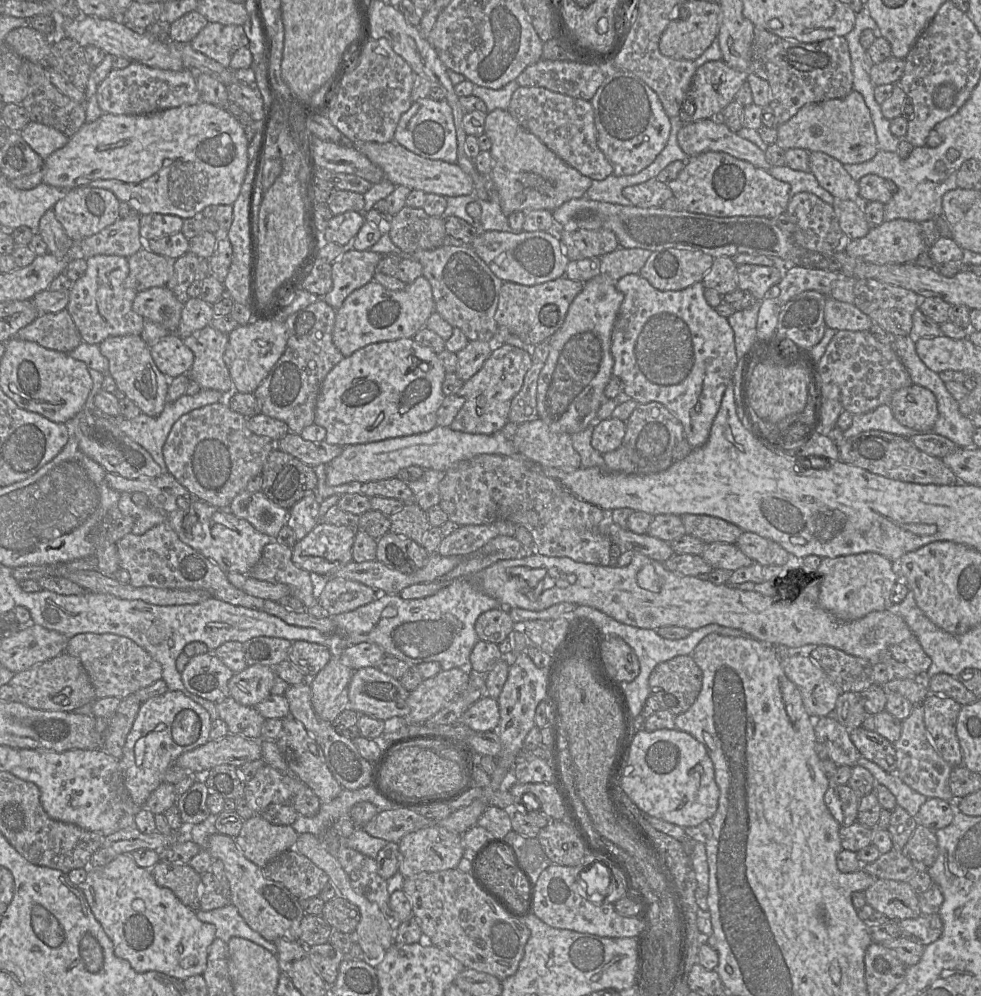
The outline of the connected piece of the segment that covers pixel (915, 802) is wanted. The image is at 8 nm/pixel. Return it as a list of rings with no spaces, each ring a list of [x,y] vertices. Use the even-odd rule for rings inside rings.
[[[860,757],[857,765],[867,769],[873,775],[877,784],[887,787],[895,796],[897,805],[905,809],[912,817],[917,815],[922,804],[928,799],[906,785],[897,774],[884,771],[877,764],[864,757]]]

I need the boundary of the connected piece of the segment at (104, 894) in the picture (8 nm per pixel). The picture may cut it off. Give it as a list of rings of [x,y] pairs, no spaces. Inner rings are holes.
[[[119,854],[105,866],[90,867],[85,881],[77,886],[111,939],[116,956],[128,961],[135,971],[157,971],[178,980],[203,974],[209,947],[215,939],[215,926],[199,920],[196,912],[184,905],[171,889],[159,886],[151,869],[138,866],[131,854]]]

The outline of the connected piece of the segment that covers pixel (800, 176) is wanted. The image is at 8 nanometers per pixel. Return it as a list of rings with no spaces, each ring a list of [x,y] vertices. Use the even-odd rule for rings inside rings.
[[[787,166],[770,167],[768,172],[774,178],[790,185],[790,197],[800,192],[808,192],[830,205],[835,202],[834,197],[820,186],[811,172],[793,170]]]

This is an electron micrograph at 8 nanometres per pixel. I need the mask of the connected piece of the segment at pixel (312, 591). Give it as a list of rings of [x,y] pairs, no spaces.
[[[275,540],[263,548],[260,560],[248,575],[257,580],[288,585],[290,595],[300,600],[305,610],[318,603],[319,583],[316,576],[295,565],[292,548]]]

